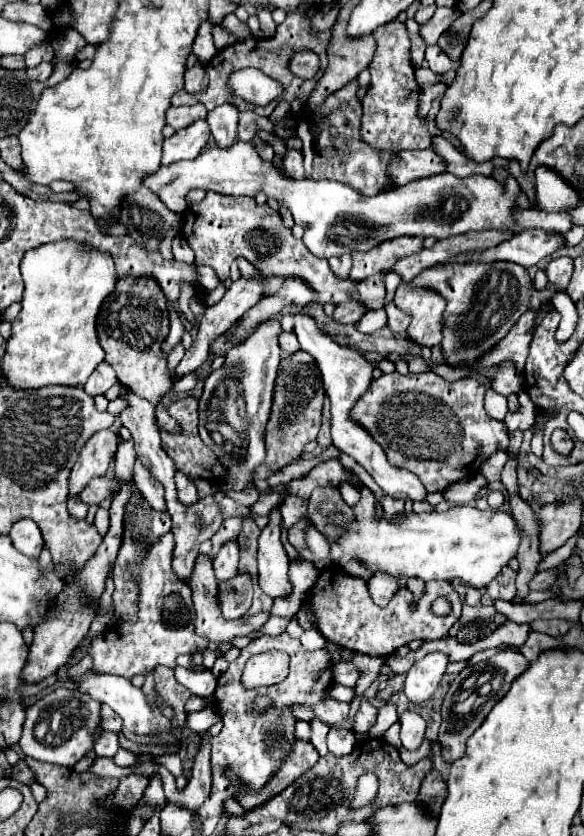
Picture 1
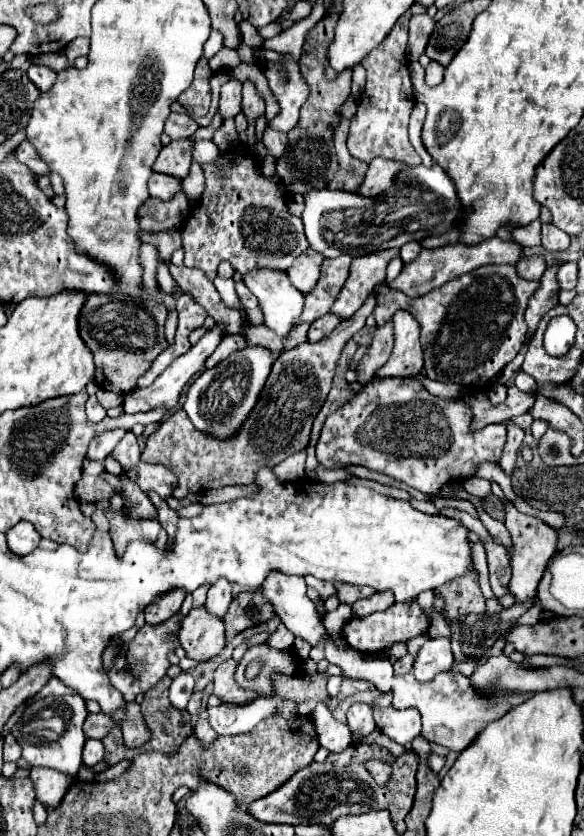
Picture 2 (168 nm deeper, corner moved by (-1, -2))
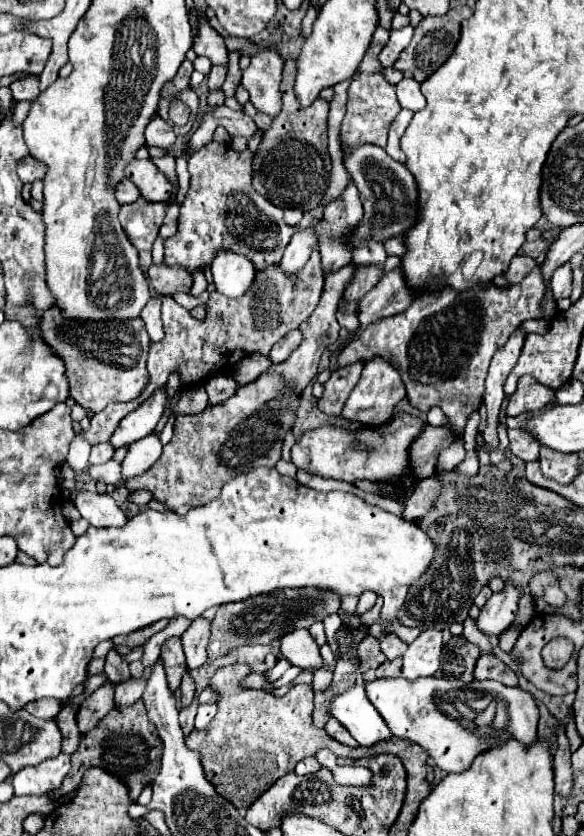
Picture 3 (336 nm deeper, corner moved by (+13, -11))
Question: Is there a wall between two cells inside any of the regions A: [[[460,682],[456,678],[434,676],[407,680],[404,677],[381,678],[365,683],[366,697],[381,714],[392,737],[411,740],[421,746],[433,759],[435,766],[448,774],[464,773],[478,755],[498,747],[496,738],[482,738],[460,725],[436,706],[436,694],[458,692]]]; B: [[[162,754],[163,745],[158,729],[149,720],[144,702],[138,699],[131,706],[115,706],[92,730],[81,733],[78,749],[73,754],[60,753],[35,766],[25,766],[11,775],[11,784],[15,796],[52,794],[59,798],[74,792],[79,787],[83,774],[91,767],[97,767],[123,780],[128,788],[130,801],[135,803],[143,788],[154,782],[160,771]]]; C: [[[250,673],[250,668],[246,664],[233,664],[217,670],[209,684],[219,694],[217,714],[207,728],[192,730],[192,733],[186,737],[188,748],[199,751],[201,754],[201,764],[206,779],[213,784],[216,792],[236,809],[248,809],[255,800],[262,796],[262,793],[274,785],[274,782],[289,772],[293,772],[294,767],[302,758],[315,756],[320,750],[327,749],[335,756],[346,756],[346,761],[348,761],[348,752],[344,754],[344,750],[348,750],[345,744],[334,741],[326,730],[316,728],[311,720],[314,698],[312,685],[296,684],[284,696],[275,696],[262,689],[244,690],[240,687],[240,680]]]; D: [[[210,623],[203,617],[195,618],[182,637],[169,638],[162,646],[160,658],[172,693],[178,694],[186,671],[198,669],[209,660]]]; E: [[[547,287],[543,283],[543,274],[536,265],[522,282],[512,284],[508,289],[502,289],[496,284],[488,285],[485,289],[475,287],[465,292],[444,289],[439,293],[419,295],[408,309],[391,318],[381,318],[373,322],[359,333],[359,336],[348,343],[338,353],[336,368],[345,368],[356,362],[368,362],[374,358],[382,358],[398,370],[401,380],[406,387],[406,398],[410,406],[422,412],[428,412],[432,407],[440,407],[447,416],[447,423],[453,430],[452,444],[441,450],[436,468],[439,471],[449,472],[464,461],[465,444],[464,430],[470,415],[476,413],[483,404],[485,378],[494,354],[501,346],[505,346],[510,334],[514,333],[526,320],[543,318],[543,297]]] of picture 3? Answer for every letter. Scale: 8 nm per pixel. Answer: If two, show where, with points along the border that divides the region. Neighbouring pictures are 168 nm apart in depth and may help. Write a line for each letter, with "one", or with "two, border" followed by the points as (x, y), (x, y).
A: one
B: two, border (70, 755), (68, 773), (59, 786), (51, 793)
C: one
D: two, border (181, 637), (185, 666), (188, 670)
E: one

